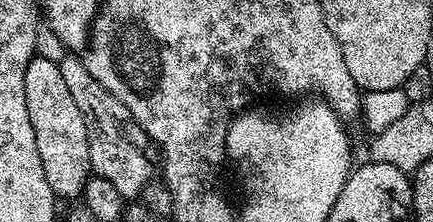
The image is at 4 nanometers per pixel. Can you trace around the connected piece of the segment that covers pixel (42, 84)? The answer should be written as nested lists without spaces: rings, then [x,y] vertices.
[[[35,55],[28,62],[28,70],[24,70],[24,102],[28,102],[28,118],[32,122],[32,134],[36,134],[36,151],[40,154],[40,166],[44,166],[44,178],[48,178],[48,186],[52,186],[55,197],[59,201],[74,200],[81,197],[90,179],[90,159],[88,158],[88,138],[86,123],[80,114],[80,106],[76,106],[68,85],[64,83],[64,74],[60,74],[60,63],[43,56]]]

